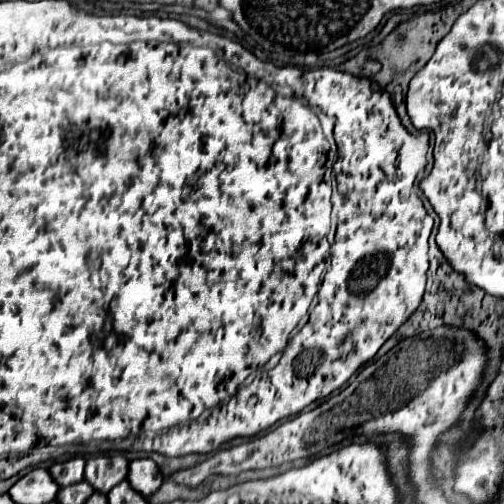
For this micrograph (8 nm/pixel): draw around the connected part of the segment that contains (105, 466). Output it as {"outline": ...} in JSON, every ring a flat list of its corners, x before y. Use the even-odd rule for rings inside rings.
{"outline":[[97,455,87,459,85,481,97,491,107,495,115,485,127,477,129,461,123,455]]}

